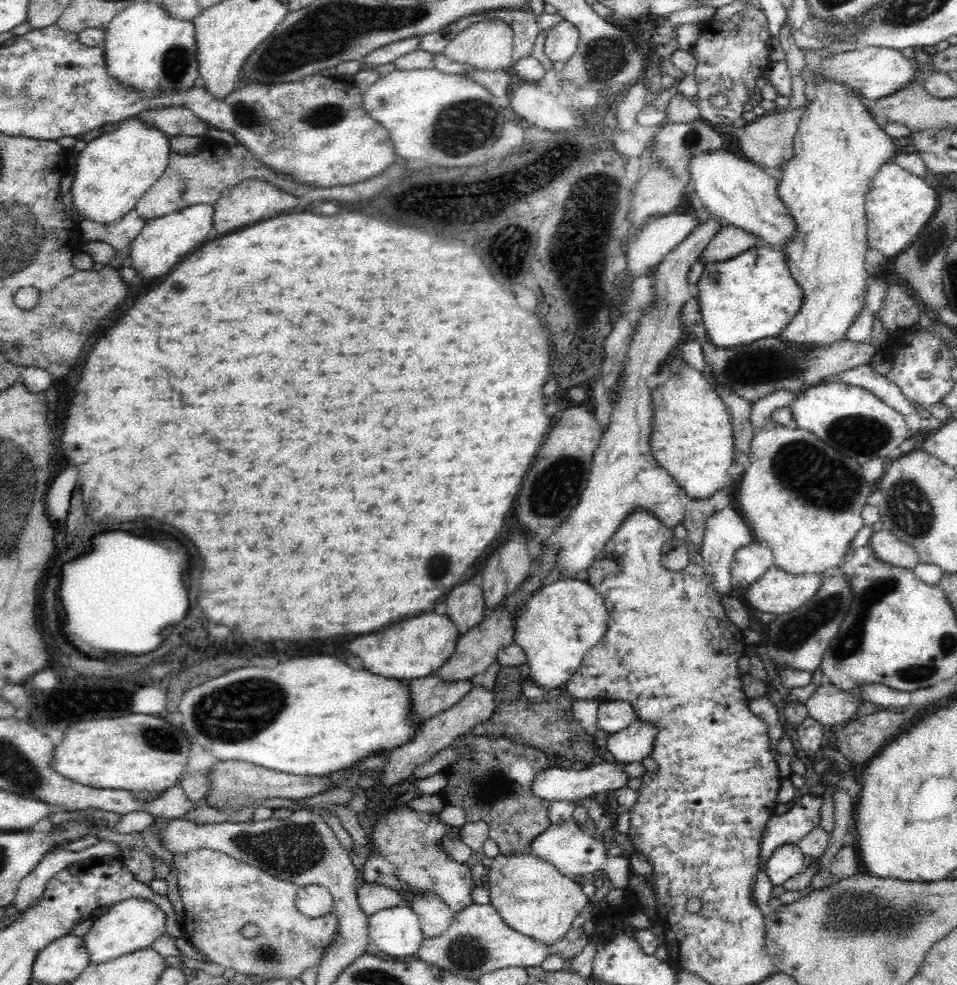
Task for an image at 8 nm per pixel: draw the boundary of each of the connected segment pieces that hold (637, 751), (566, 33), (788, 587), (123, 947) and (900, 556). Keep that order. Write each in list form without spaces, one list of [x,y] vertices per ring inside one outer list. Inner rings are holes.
[[[636,720],[628,728],[610,735],[607,739],[608,752],[616,758],[618,763],[640,763],[651,753],[654,737],[655,728],[649,724],[644,726]]]
[[[562,20],[547,30],[544,43],[544,56],[550,62],[566,63],[578,50],[579,30],[567,20]]]
[[[773,565],[756,582],[748,586],[750,606],[776,615],[802,607],[820,588],[824,576],[818,574],[794,577]]]
[[[128,898],[111,906],[111,909],[94,924],[83,937],[83,947],[89,964],[102,964],[138,950],[151,948],[154,940],[164,935],[165,914],[153,903],[144,899]]]
[[[881,526],[871,534],[868,543],[874,557],[892,567],[913,569],[920,563],[914,548],[898,538],[892,531]]]

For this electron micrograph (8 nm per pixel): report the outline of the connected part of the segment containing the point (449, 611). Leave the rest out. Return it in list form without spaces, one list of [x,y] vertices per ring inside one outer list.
[[[478,579],[456,586],[446,598],[445,616],[456,627],[458,637],[478,627],[485,617],[484,597]]]

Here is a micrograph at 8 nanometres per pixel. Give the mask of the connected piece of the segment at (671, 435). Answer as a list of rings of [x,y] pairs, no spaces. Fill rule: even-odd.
[[[677,355],[670,360],[669,368],[666,369],[671,372],[673,378],[669,382],[656,386],[662,392],[663,401],[655,412],[656,426],[650,434],[652,454],[660,465],[676,479],[686,500],[710,499],[716,492],[730,490],[736,484],[736,479],[728,471],[736,460],[736,443],[734,443],[730,413],[727,406],[711,387],[710,380],[703,371],[684,364]]]

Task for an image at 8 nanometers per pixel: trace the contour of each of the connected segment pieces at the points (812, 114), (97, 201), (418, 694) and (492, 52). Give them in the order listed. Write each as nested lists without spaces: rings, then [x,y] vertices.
[[[815,81],[816,85],[816,98],[806,104],[808,106],[805,111],[804,117],[797,128],[796,136],[794,136],[794,151],[795,156],[786,168],[784,168],[781,178],[777,180],[776,194],[779,202],[785,206],[788,214],[791,216],[792,221],[794,221],[794,231],[796,234],[786,239],[783,242],[780,251],[782,253],[784,262],[786,263],[786,268],[790,273],[790,276],[796,281],[796,284],[801,288],[802,291],[802,302],[798,312],[790,319],[790,322],[782,328],[777,334],[777,338],[781,342],[785,342],[790,348],[799,348],[799,350],[804,350],[804,348],[813,348],[816,346],[832,346],[834,342],[840,342],[847,338],[848,330],[852,326],[852,322],[862,314],[864,310],[864,304],[866,304],[866,292],[868,290],[868,281],[870,277],[864,269],[864,256],[866,256],[866,251],[869,248],[867,244],[867,218],[865,215],[865,198],[870,188],[870,183],[872,179],[876,176],[878,169],[882,164],[887,163],[889,159],[892,158],[892,154],[895,152],[896,148],[894,146],[893,139],[890,138],[882,129],[881,125],[876,124],[876,122],[870,119],[868,115],[868,108],[866,106],[866,101],[860,99],[860,97],[854,95],[852,91],[848,91],[846,87],[842,85],[836,85],[834,83],[826,83],[826,81]]]
[[[131,117],[124,119],[118,130],[100,135],[88,142],[82,151],[76,153],[76,167],[73,169],[74,177],[69,191],[74,211],[72,221],[78,225],[85,221],[106,226],[118,223],[130,210],[135,210],[136,202],[162,176],[168,164],[169,152],[166,134],[142,124],[139,118],[131,120]]]
[[[437,676],[409,679],[409,709],[412,725],[421,727],[424,722],[449,710],[472,685],[470,680],[462,682],[443,682]]]
[[[488,20],[488,22],[478,22],[478,24],[470,26],[468,30],[457,34],[442,54],[458,64],[465,64],[467,68],[496,72],[504,71],[513,65],[513,52],[513,32],[509,26],[505,26],[501,20]]]

